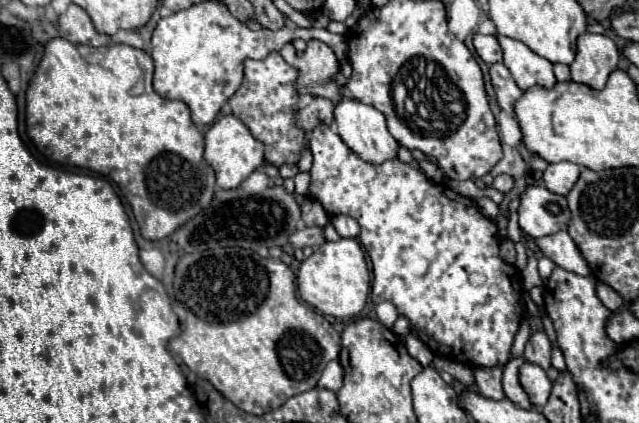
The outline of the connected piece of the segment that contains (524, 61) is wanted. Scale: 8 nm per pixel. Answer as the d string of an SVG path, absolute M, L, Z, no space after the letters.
M498 36L498 42L504 50L504 64L512 72L520 90L528 90L532 86L544 86L546 90L552 90L556 86L552 64L546 58L534 54L518 40Z

